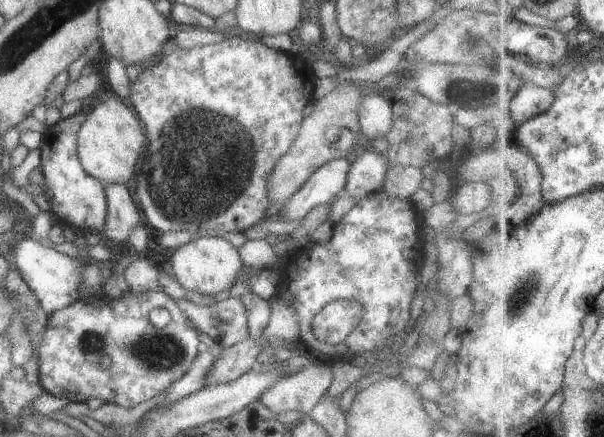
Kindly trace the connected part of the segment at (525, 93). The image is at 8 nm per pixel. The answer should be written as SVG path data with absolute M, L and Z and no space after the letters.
M527 83L507 105L513 120L517 126L520 126L524 122L547 112L553 106L555 99L554 89L548 90Z

